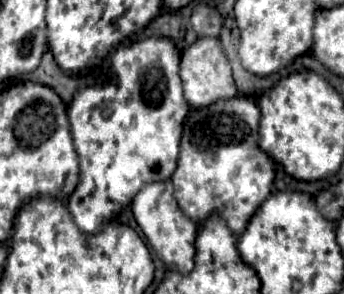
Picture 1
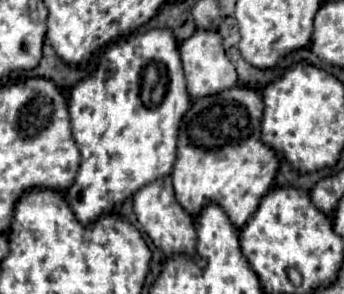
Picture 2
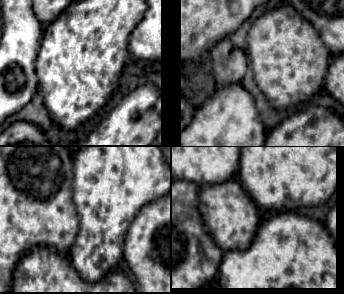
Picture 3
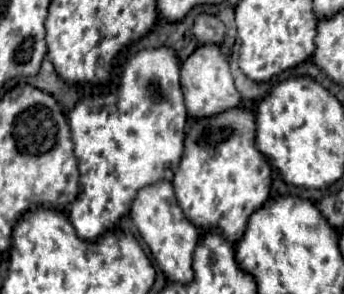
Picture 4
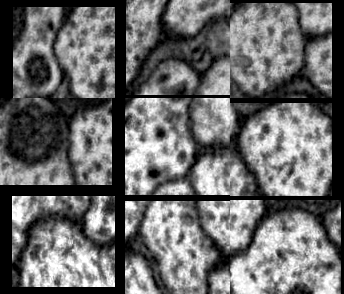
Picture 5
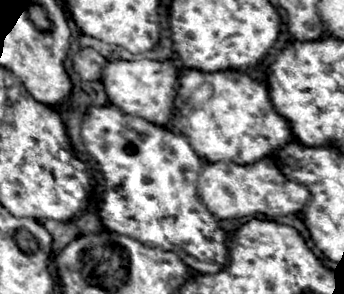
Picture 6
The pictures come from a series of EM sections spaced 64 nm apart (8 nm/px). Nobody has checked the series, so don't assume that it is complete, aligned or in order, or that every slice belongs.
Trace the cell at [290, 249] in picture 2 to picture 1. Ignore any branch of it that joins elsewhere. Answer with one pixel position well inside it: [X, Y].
[286, 240]

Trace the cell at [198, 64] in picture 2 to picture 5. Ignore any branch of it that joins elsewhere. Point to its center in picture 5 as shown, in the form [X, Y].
[224, 110]

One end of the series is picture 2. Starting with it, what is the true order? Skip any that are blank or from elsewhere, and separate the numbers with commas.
2, 1, 4, 6, 5, 3

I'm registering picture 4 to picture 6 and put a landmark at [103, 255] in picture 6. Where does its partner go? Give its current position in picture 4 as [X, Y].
[45, 132]

